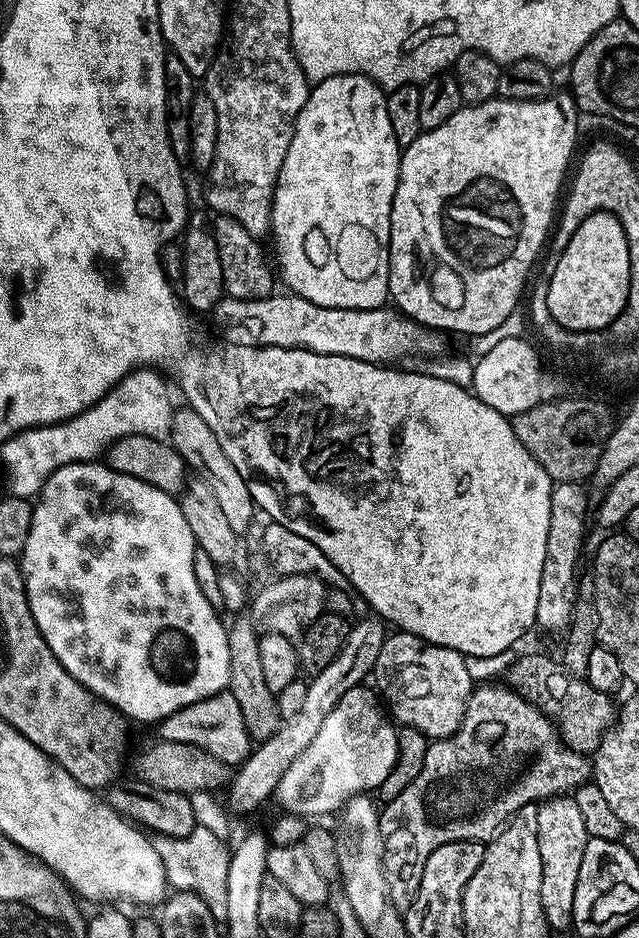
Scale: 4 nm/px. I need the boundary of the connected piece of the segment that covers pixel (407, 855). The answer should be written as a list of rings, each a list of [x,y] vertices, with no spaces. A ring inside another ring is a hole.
[[[481,683],[473,691],[471,698],[468,699],[466,714],[462,718],[460,729],[453,736],[431,741],[426,750],[426,762],[422,762],[422,770],[418,770],[418,778],[414,778],[414,782],[410,782],[410,786],[406,786],[406,790],[402,790],[402,794],[398,794],[398,798],[387,801],[383,805],[380,813],[380,829],[382,830],[382,838],[384,839],[384,873],[386,874],[386,886],[390,890],[390,902],[394,902],[394,906],[402,914],[410,910],[410,906],[418,894],[418,886],[422,882],[422,870],[426,866],[426,858],[430,858],[430,854],[434,854],[434,850],[438,850],[438,846],[442,846],[446,842],[458,842],[459,840],[487,842],[515,816],[520,808],[524,808],[528,804],[550,800],[554,796],[575,793],[577,788],[581,788],[583,784],[589,783],[589,780],[589,757],[583,752],[576,752],[572,748],[569,748],[560,739],[560,733],[557,732],[555,724],[540,709],[530,703],[526,697],[520,695],[520,693],[514,691],[512,688],[505,686],[503,683]]]

